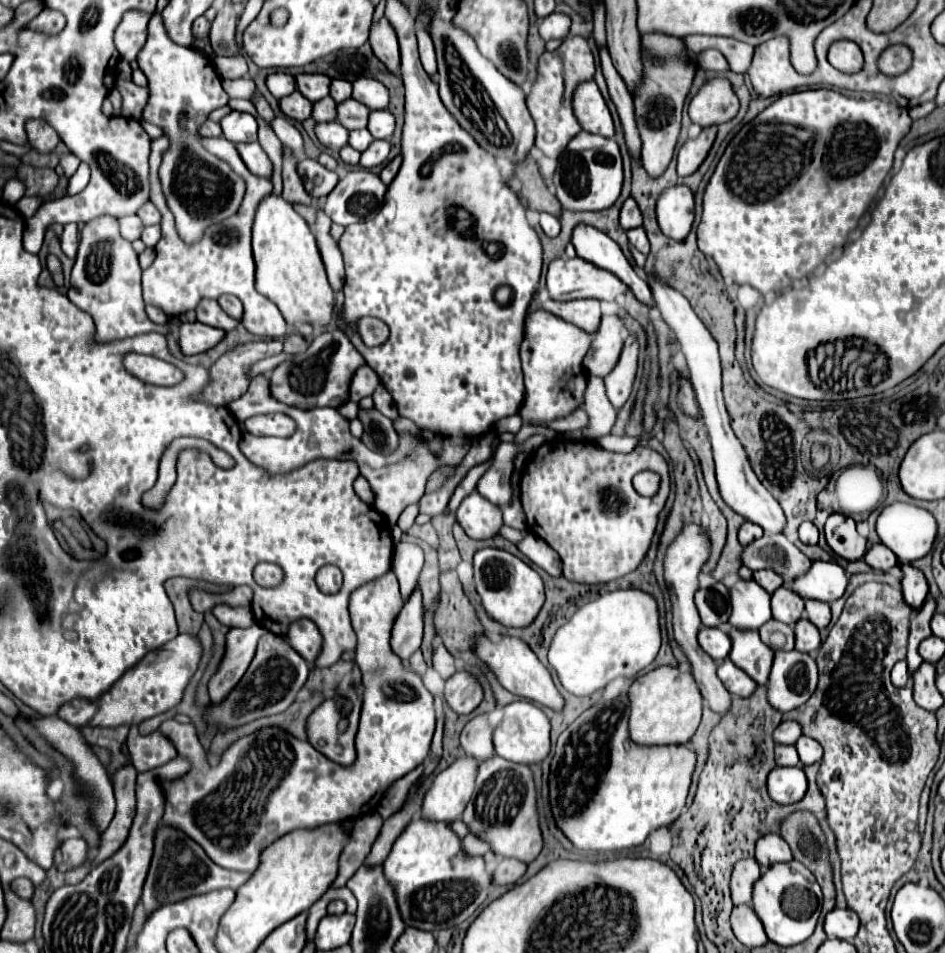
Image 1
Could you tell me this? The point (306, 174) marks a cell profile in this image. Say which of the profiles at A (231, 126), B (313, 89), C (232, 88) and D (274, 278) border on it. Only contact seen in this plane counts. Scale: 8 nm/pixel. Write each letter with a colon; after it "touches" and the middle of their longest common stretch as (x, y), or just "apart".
A: apart
B: apart
C: apart
D: apart

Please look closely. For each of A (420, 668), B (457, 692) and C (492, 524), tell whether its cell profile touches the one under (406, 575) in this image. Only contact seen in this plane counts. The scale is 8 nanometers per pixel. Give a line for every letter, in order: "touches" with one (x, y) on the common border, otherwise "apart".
A: apart
B: apart
C: apart

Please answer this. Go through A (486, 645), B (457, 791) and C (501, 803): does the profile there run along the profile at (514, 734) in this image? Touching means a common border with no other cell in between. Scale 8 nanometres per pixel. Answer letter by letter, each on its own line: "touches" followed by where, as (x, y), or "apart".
A: touches (530, 701)
B: apart
C: touches (511, 760)

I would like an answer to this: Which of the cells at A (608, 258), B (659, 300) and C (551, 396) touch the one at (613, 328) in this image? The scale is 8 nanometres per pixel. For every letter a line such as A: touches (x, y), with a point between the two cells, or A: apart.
A: apart
B: apart
C: touches (585, 355)

